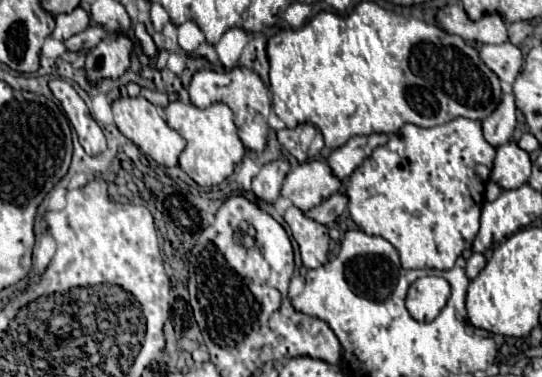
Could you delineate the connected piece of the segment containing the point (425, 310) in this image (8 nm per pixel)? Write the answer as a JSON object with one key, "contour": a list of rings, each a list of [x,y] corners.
{"contour":[[[423,276],[415,280],[407,292],[407,310],[419,322],[431,322],[449,300],[451,286],[445,278]]]}

